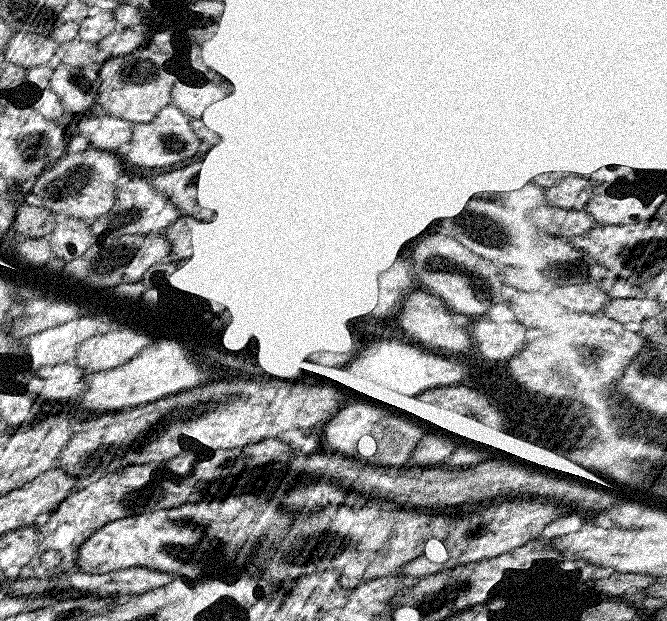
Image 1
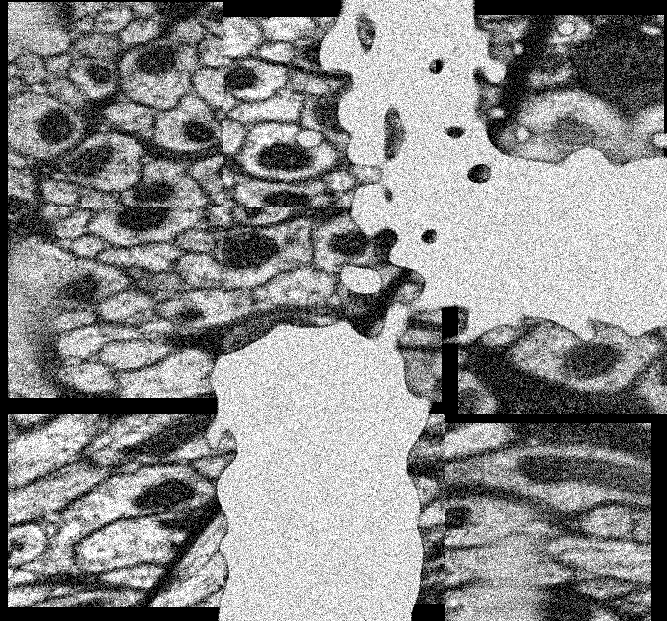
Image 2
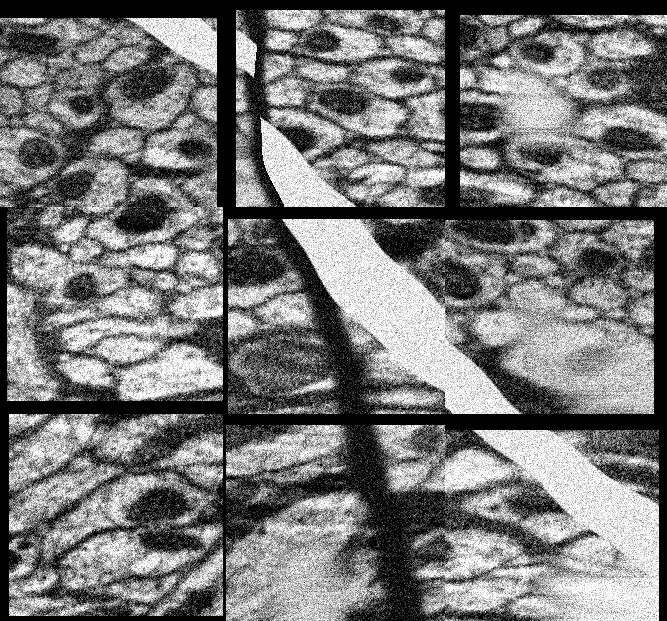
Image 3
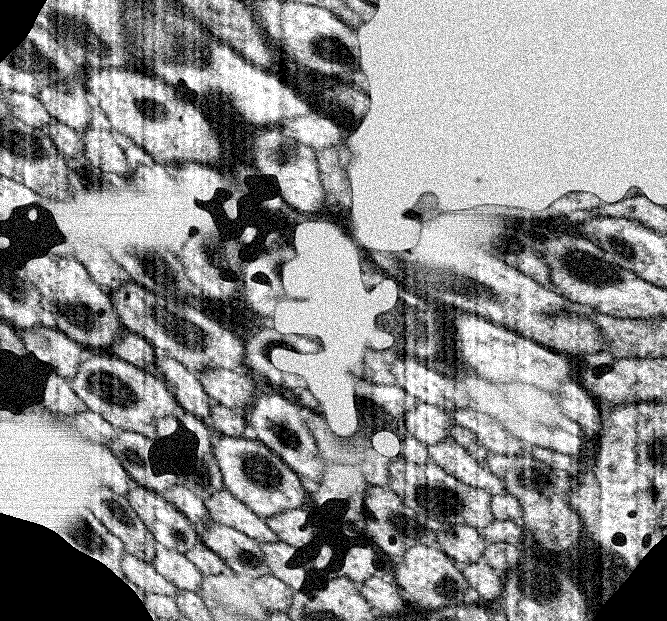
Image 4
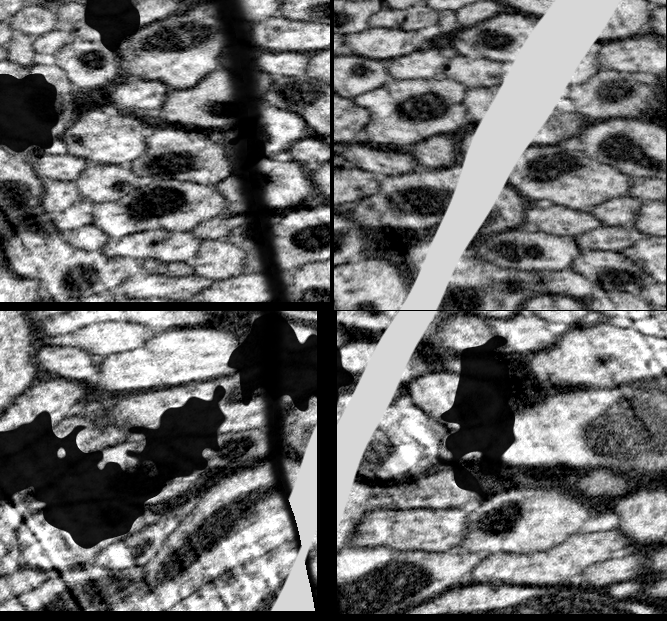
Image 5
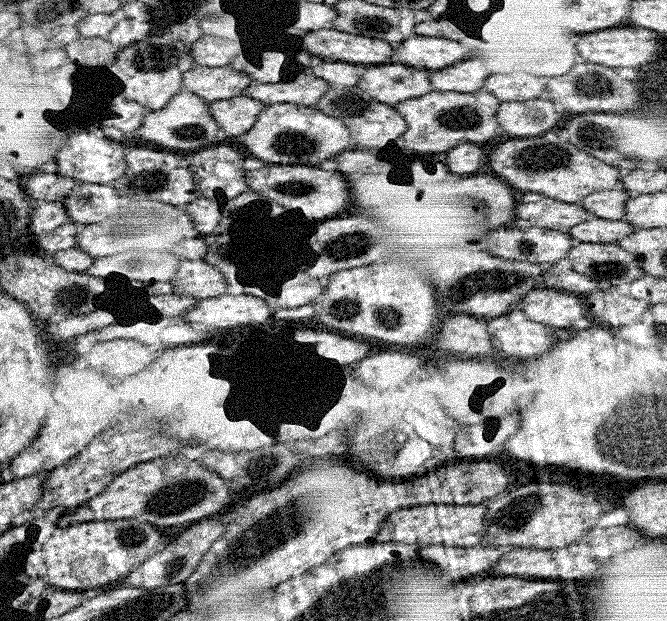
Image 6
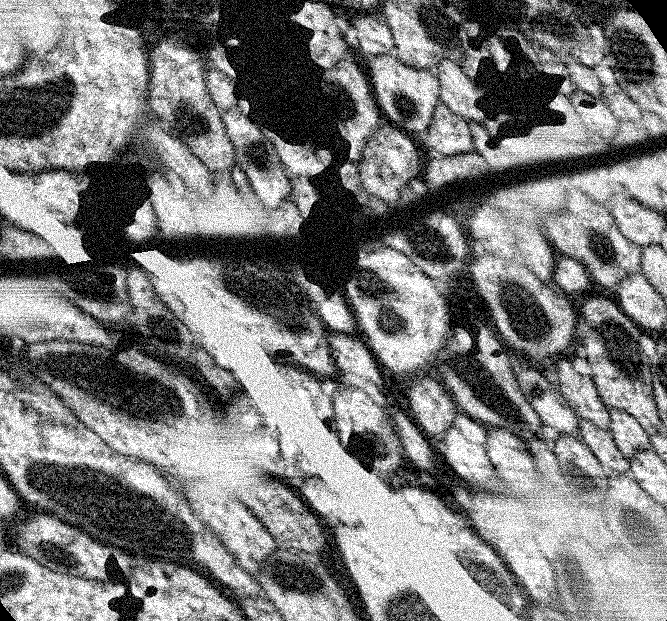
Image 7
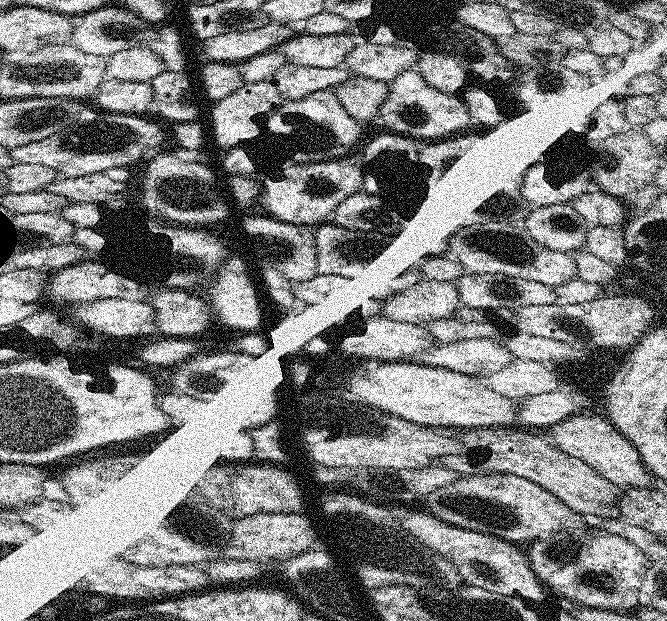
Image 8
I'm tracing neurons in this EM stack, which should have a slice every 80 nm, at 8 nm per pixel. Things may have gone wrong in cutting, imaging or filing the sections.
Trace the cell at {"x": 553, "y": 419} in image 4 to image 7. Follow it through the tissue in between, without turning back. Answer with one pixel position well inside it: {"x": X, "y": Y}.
{"x": 176, "y": 220}

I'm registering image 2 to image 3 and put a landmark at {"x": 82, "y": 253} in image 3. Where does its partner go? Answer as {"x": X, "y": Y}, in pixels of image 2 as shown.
{"x": 88, "y": 250}

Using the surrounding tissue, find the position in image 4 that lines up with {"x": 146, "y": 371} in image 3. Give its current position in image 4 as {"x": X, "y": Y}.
{"x": 536, "y": 378}

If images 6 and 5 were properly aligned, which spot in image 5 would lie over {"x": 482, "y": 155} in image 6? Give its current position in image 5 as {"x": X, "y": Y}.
{"x": 457, "y": 147}

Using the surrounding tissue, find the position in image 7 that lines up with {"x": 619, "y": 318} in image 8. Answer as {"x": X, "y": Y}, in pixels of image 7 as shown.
{"x": 178, "y": 82}

